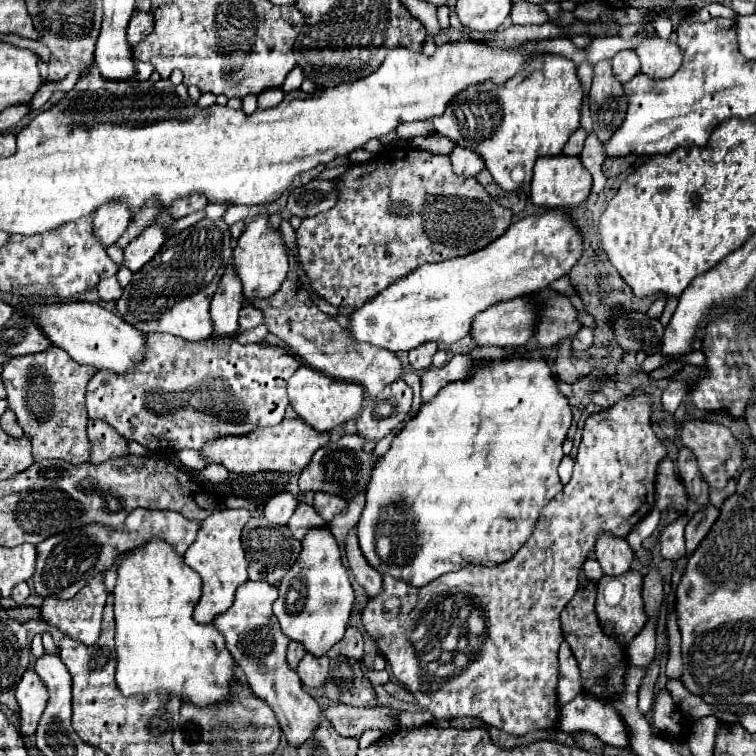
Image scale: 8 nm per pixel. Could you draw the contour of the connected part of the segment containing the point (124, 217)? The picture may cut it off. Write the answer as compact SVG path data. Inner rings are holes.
M111 202L95 212L93 232L97 234L97 240L103 242L105 248L115 244L127 230L127 226L129 226L129 212L125 204Z

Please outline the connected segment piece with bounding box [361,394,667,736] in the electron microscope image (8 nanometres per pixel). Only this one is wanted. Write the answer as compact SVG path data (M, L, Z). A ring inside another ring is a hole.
M637 394L637 396L625 396L623 400L615 402L611 408L601 410L601 412L593 412L587 416L585 420L585 428L583 428L583 438L579 444L579 452L575 458L575 468L573 468L573 476L569 480L569 484L563 486L563 490L545 506L545 510L541 512L541 518L537 522L537 528L533 532L533 536L527 540L525 546L521 546L521 550L507 562L497 564L497 566L463 566L457 572L449 572L433 582L429 582L423 588L413 588L407 582L395 580L391 576L383 578L383 592L369 600L367 608L363 610L363 624L365 630L377 640L377 648L379 652L389 660L391 664L391 672L393 676L413 694L415 702L419 704L421 710L429 710L431 716L435 720L453 720L453 718L463 718L463 716L471 716L471 718L479 718L483 722L487 722L489 726L495 726L507 734L515 734L515 736L525 736L531 732L539 732L539 730L553 730L557 726L557 718L559 718L559 702L557 702L557 682L559 682L559 662L557 662L557 650L559 644L563 640L563 632L559 626L559 614L561 610L567 606L567 602L573 598L573 594L577 592L579 580L577 580L577 572L579 566L583 566L583 562L587 560L587 554L593 550L595 546L595 538L601 532L613 532L615 536L625 538L631 528L643 520L655 506L655 476L657 476L657 466L659 462L667 456L667 448L663 444L663 440L657 438L657 434L651 428L651 396L649 394ZM459 614L481 614L485 628L475 634L469 628L465 628L465 622L459 620ZM443 638L455 638L451 642L447 642L447 646L457 646L455 650L445 650L443 648Z

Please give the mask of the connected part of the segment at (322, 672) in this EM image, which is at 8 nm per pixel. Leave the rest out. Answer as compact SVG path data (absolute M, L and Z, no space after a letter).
M305 654L297 666L297 674L303 686L315 686L315 688L325 682L327 670L329 670L329 656L313 658L313 654Z

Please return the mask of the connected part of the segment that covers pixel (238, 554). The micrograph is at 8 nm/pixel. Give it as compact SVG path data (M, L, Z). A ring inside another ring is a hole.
M219 510L209 514L199 528L197 540L187 548L183 560L189 568L193 568L203 580L203 594L195 606L193 618L199 624L211 624L217 614L223 614L233 604L233 596L237 586L247 582L247 560L241 544L241 530L251 520L251 512L241 510Z

